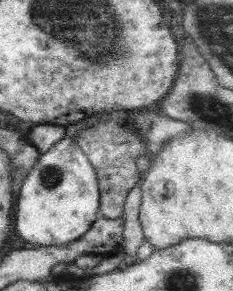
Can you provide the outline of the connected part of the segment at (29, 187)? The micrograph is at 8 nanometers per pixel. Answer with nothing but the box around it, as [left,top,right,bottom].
[16,108,127,247]

